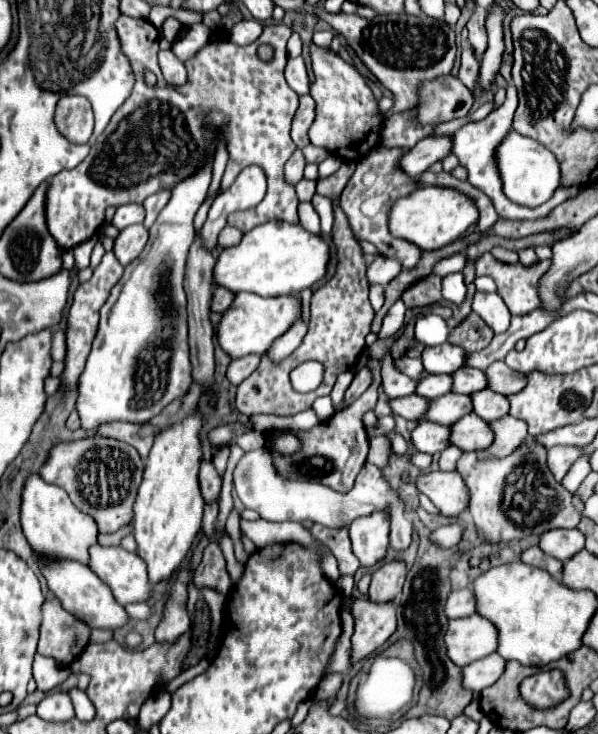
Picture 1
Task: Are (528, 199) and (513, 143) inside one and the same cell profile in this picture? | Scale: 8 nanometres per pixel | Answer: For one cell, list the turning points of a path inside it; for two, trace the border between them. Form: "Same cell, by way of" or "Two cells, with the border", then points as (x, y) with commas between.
Same cell, by way of (530, 177)

